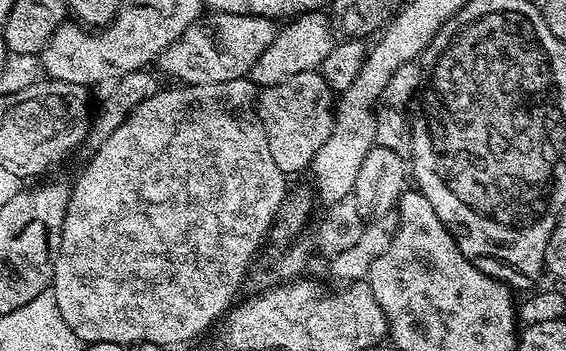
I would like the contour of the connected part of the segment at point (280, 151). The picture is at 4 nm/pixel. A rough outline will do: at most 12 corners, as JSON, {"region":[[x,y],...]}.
{"region":[[321,72],[264,86],[255,108],[279,171],[306,172],[333,126]]}

